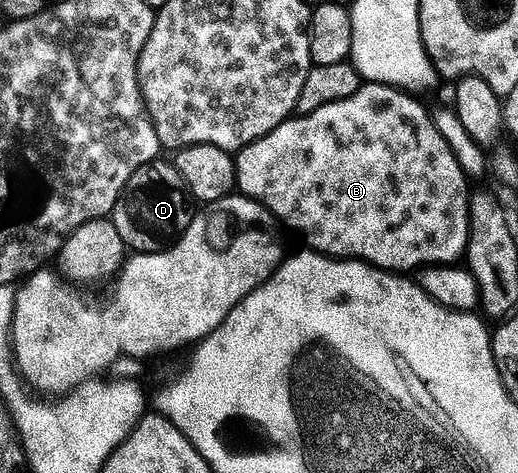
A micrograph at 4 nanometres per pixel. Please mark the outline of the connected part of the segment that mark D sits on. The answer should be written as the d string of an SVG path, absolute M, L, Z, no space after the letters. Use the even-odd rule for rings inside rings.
M159 159L140 166L136 175L132 175L132 179L126 184L126 190L113 211L112 220L114 226L118 228L118 234L129 248L131 245L138 253L160 253L164 249L169 249L179 237L189 231L190 224L196 216L194 208L196 208L194 195L190 192L190 185L183 179L177 164L170 162L169 165L165 159Z

